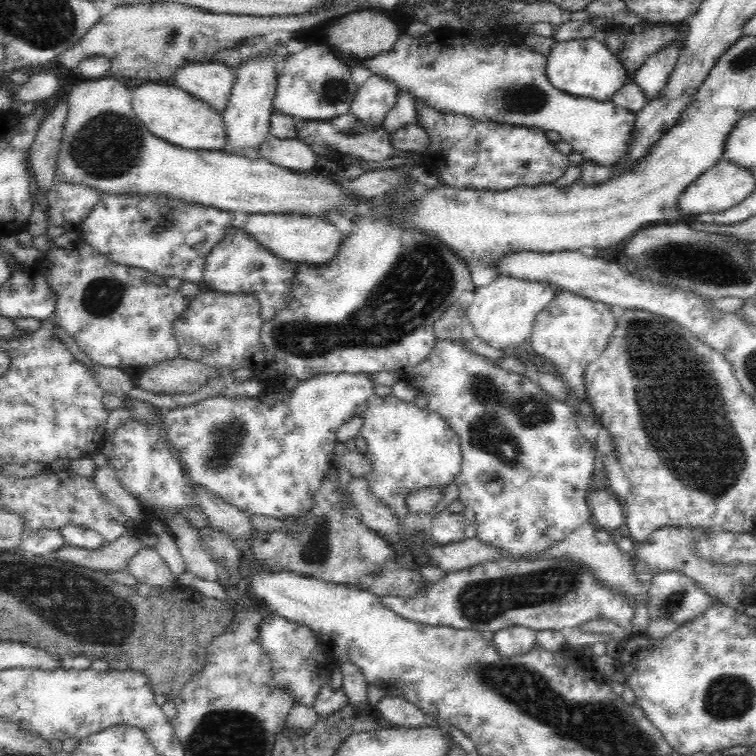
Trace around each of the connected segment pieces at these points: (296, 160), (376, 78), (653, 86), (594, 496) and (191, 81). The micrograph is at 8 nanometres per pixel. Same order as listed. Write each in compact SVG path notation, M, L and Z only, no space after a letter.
M272 138L260 145L261 156L268 162L290 169L291 171L308 172L314 168L316 154L299 138Z
M373 73L356 91L349 112L364 125L380 127L394 108L397 98L396 85L386 77Z
M673 43L668 47L664 46L656 54L649 56L642 64L631 81L638 84L646 95L646 103L654 101L664 90L668 76L672 74L680 53L682 52L682 43Z
M607 490L590 491L586 502L590 508L590 521L598 530L604 529L611 534L612 530L618 530L626 524L623 507Z
M194 61L178 69L175 74L174 85L183 88L186 92L199 98L199 100L204 100L204 103L212 106L214 112L218 112L223 116L236 80L234 73L236 73L234 70L228 65L220 63L220 61Z

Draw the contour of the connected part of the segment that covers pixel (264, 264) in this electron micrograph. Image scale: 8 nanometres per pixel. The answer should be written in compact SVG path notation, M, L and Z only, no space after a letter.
M231 229L224 238L212 248L204 262L201 286L226 294L253 294L260 303L260 316L264 322L274 318L286 304L292 280L298 263L276 257L264 246L256 244L252 235L244 229Z

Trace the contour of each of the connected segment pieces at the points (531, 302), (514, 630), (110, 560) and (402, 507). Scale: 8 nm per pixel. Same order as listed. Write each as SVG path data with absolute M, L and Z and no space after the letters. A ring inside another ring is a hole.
M496 275L492 283L475 289L467 298L465 315L475 336L502 350L524 346L531 337L537 314L555 297L557 290L548 281L528 281L512 275Z
M508 627L495 632L491 643L500 656L518 656L536 646L537 631L526 627Z
M124 534L112 542L106 542L100 548L86 550L65 545L52 553L60 561L68 561L76 566L92 570L112 570L116 572L125 568L128 561L142 547L138 536Z
M393 394L372 396L362 417L364 422L358 435L368 445L364 456L371 461L373 472L365 479L371 485L372 495L391 507L408 533L430 532L435 517L459 498L455 479L460 473L463 457L458 435L439 414L428 408L420 409L413 402L398 400ZM431 487L446 489L438 506L426 514L411 512L406 504L408 494Z

